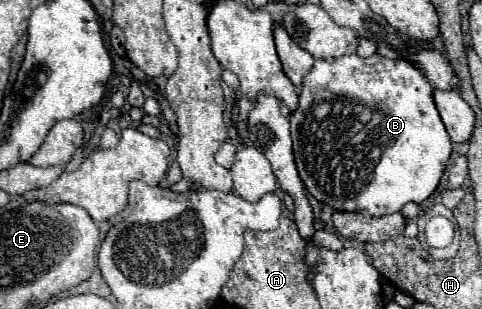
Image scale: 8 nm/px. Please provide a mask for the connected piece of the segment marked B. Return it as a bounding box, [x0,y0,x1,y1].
[291,55,452,217]

